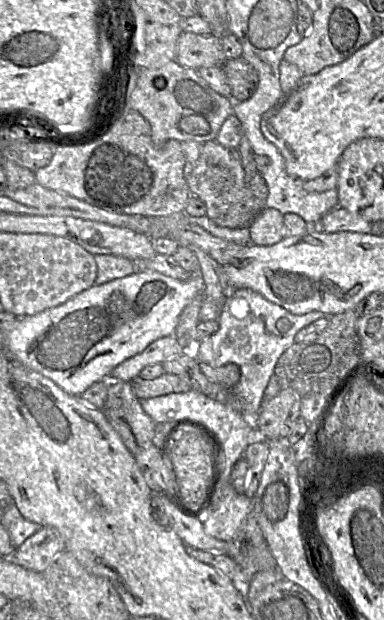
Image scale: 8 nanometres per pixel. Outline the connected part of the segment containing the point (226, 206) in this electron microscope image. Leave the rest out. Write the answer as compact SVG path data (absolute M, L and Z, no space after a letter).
M214 140L201 144L199 158L187 177L187 184L191 196L205 203L206 216L216 225L231 229L248 228L265 208L268 196L268 187L262 175L255 174L247 183L238 151L225 148Z

